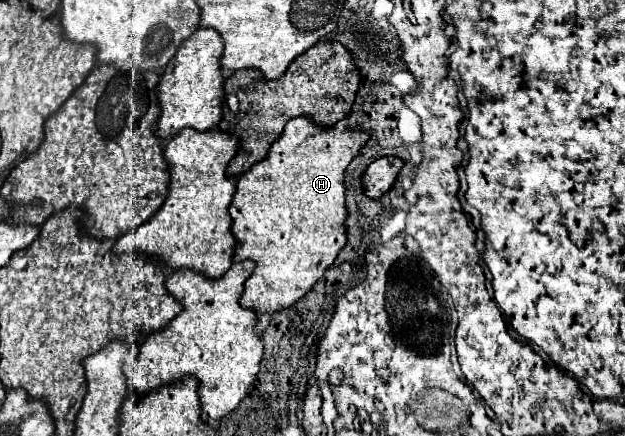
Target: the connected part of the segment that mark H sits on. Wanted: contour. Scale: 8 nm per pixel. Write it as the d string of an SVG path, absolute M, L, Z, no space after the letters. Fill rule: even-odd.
M301 115L291 119L281 137L271 145L267 157L251 167L237 181L237 193L229 207L233 217L233 235L237 235L237 247L233 261L255 261L255 275L245 281L241 295L241 307L255 309L257 317L265 313L273 315L295 301L299 301L313 283L333 265L335 257L347 243L347 207L345 207L345 169L359 155L361 147L369 141L365 131L337 131L335 127L319 129L311 117Z

